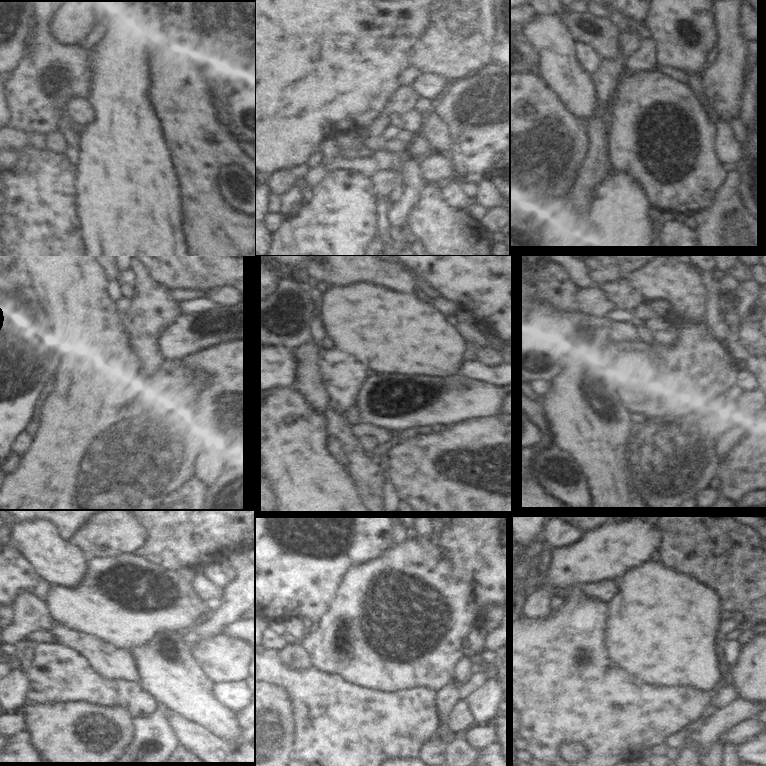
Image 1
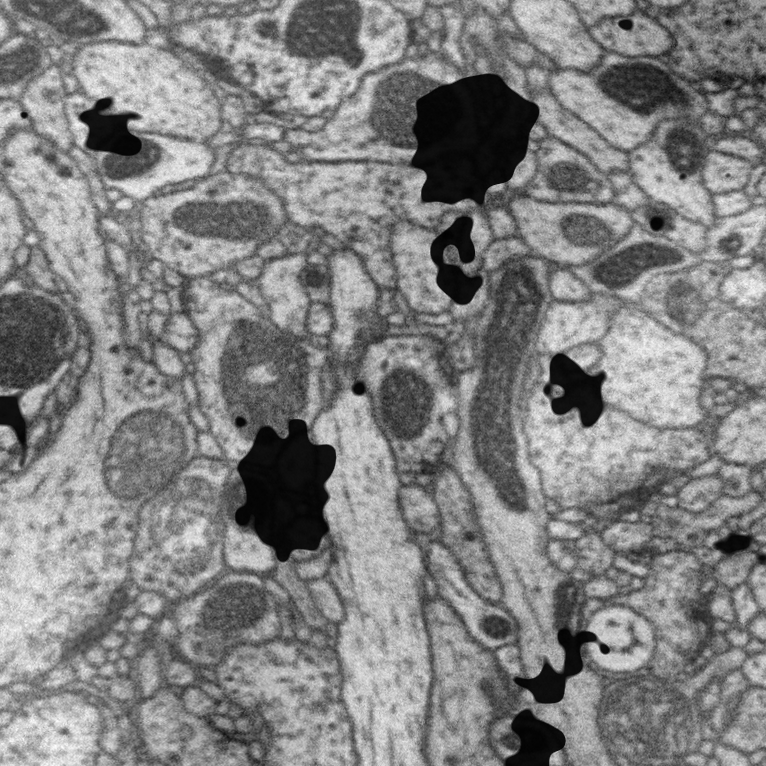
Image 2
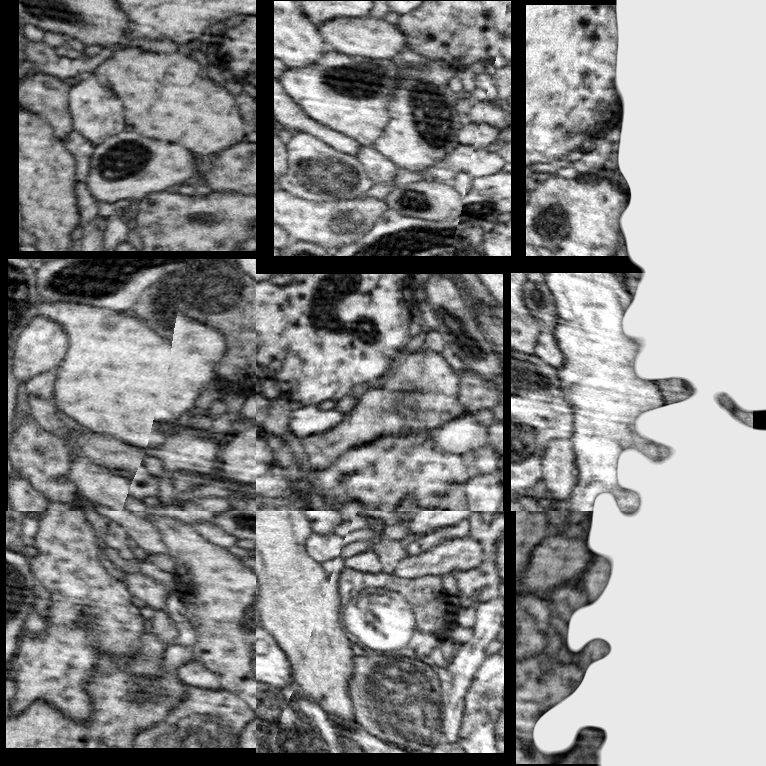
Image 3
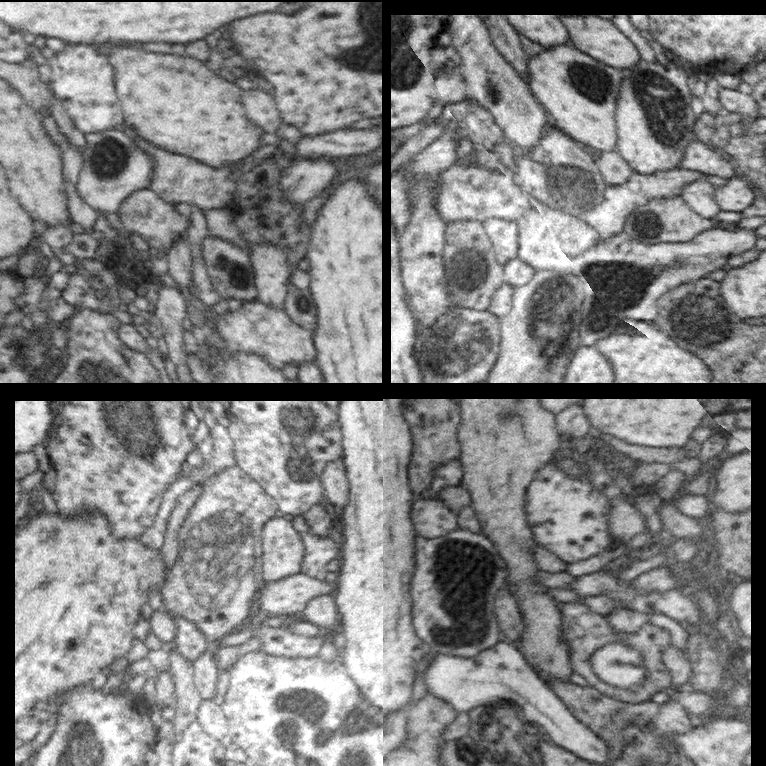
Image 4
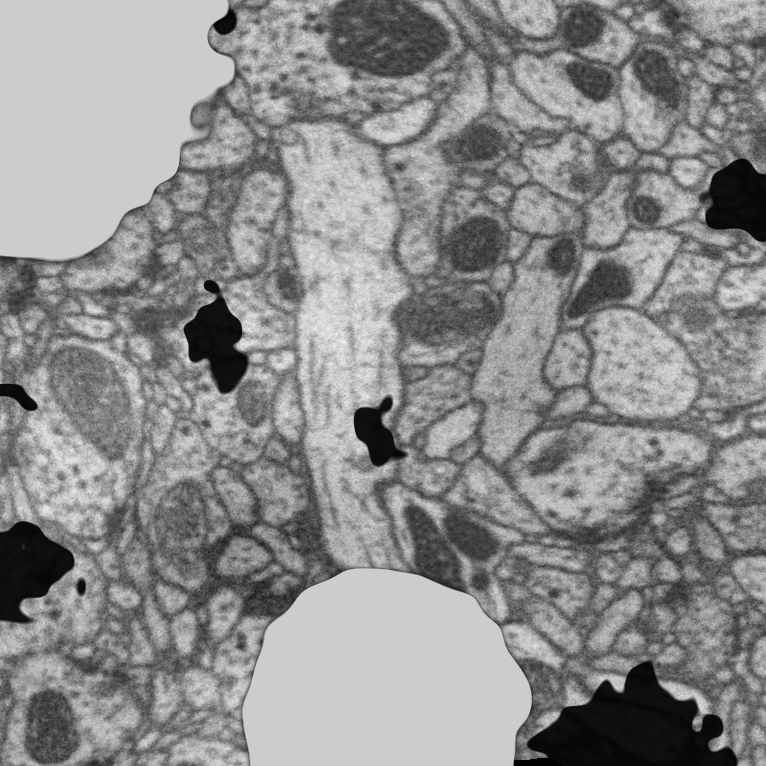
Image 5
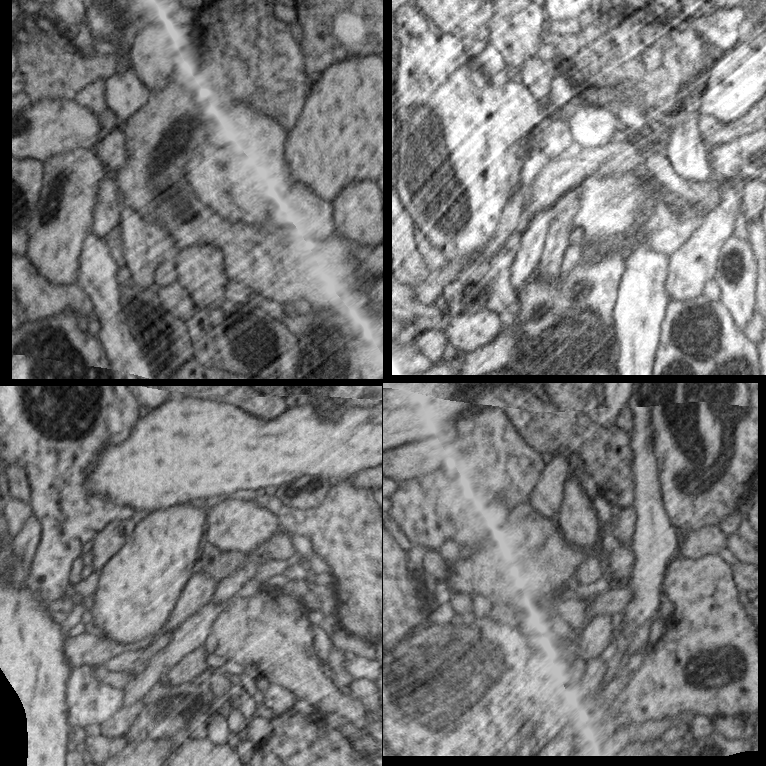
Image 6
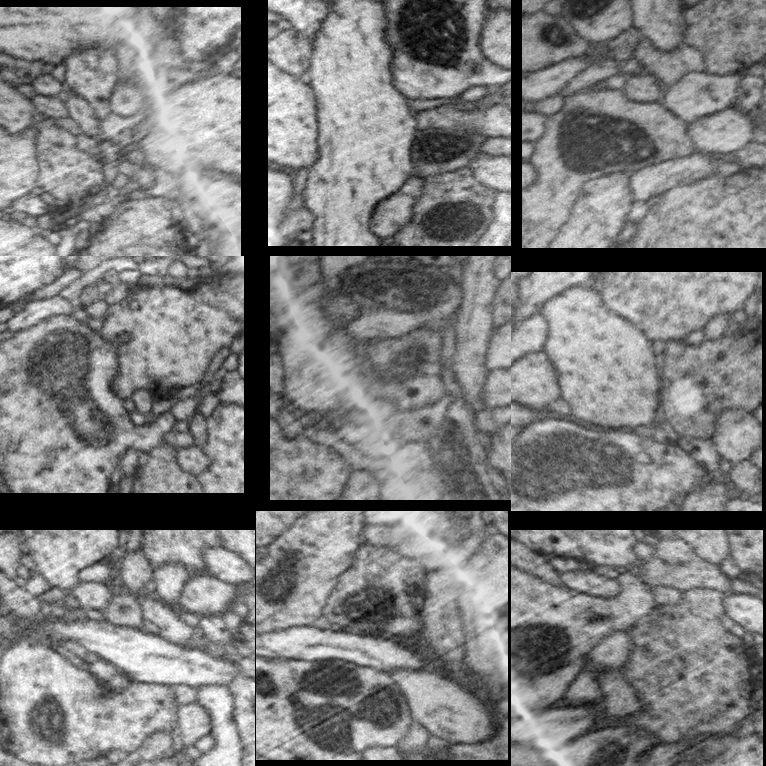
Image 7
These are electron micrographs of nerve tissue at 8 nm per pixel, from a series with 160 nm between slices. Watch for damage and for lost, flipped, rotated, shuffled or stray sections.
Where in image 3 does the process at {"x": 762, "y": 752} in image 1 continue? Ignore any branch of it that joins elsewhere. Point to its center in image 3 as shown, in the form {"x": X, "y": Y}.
{"x": 440, "y": 511}

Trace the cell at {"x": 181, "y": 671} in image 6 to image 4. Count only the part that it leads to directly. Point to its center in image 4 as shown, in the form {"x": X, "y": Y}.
{"x": 158, "y": 221}

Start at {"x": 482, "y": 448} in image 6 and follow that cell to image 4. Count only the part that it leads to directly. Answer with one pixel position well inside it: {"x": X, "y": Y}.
{"x": 318, "y": 552}

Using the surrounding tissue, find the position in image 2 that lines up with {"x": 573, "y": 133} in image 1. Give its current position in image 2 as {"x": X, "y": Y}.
{"x": 310, "y": 387}

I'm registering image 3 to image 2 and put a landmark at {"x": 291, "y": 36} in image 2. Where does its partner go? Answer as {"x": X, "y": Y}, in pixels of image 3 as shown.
{"x": 303, "y": 304}

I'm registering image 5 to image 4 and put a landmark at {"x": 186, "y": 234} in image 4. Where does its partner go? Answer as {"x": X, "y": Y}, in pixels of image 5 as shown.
{"x": 171, "y": 226}

